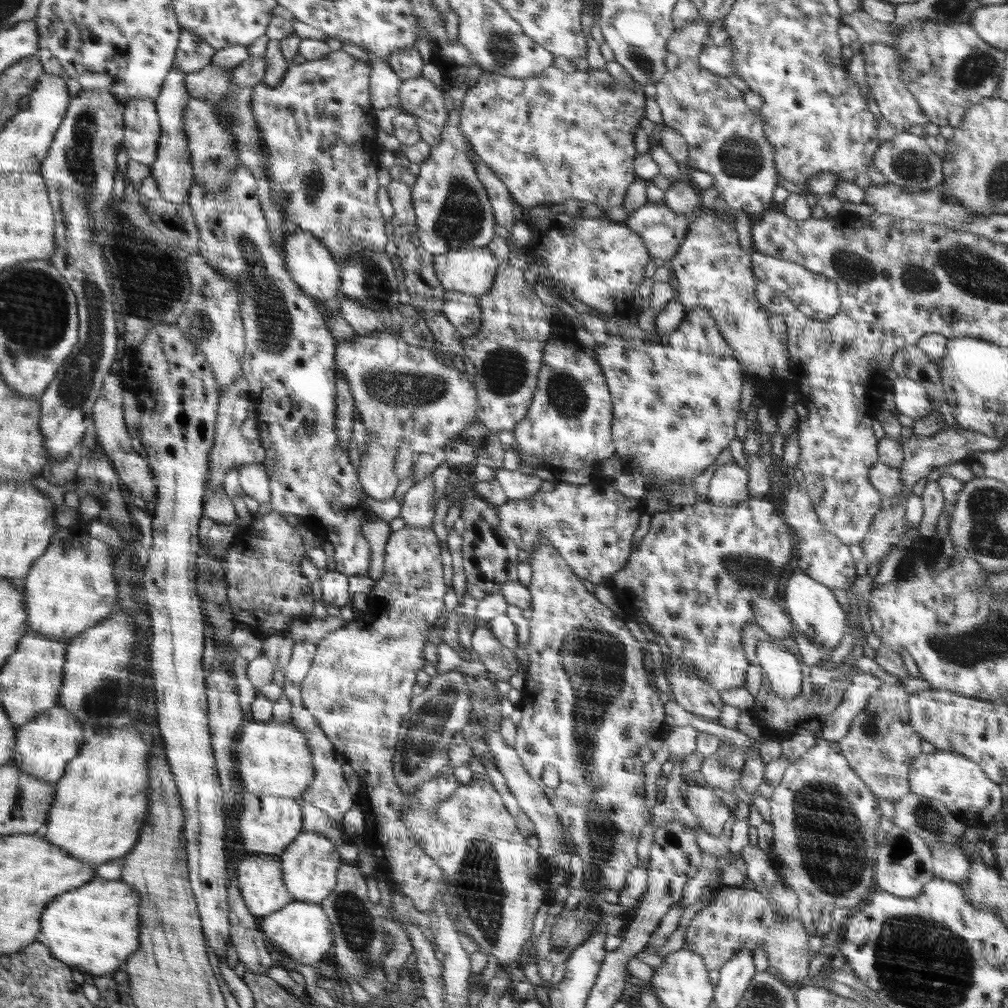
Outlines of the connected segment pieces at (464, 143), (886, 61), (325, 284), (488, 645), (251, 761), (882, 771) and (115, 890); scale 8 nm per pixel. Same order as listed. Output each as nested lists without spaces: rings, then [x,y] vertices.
[[[444,123],[440,144],[431,148],[430,157],[420,165],[416,184],[411,188],[420,244],[433,255],[448,254],[458,249],[487,246],[495,236],[495,218],[482,182],[470,157],[472,146],[461,127]]]
[[[863,43],[861,53],[864,54],[866,80],[876,104],[882,116],[896,128],[897,133],[907,133],[905,130],[909,126],[923,127],[924,124],[929,123],[929,118],[901,79],[901,70],[899,70],[901,56],[899,56],[899,52],[884,43]]]
[[[298,229],[295,234],[285,240],[283,253],[285,266],[289,267],[289,276],[302,291],[321,300],[333,300],[341,288],[341,267],[337,265],[337,262],[334,262],[328,246],[319,237],[307,230]]]
[[[482,621],[471,637],[471,646],[478,654],[479,661],[487,672],[496,674],[500,681],[508,681],[517,674],[518,658],[516,652],[500,645],[498,638],[492,635],[490,621]]]
[[[245,722],[234,748],[237,773],[241,784],[250,793],[296,798],[315,777],[306,737],[291,722]]]
[[[882,684],[867,699],[866,704],[855,716],[848,734],[837,742],[841,754],[846,758],[850,769],[858,775],[858,778],[862,779],[862,782],[866,784],[876,797],[892,802],[911,792],[908,778],[910,766],[922,754],[920,735],[913,729],[909,719],[908,698],[910,698],[910,694],[906,693],[902,686]]]
[[[94,878],[80,886],[78,890],[70,890],[70,894],[62,894],[62,898],[56,898],[50,902],[50,910],[42,914],[42,938],[50,954],[61,960],[66,966],[79,970],[82,973],[92,974],[94,977],[106,974],[114,974],[118,966],[126,962],[130,954],[138,950],[138,902],[139,892],[134,892],[129,884],[118,880],[106,880]]]

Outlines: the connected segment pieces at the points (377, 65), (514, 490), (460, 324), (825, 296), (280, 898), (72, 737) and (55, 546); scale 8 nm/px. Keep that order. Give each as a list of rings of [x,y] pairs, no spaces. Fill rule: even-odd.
[[[366,53],[372,60],[371,70],[373,76],[370,77],[370,98],[375,110],[382,110],[389,106],[399,106],[401,112],[406,112],[400,104],[398,98],[399,88],[402,84],[402,79],[390,68],[386,60],[382,60],[377,56]]]
[[[495,469],[496,478],[510,500],[528,499],[539,491],[542,479],[537,475],[526,474],[519,470]]]
[[[474,298],[474,302],[446,300],[442,312],[463,337],[471,337],[478,332],[481,321],[481,308],[477,298]]]
[[[756,250],[751,252],[751,261],[753,276],[757,282],[765,283],[777,291],[784,292],[802,314],[816,320],[825,321],[839,311],[841,298],[836,284],[826,280],[819,273],[811,272],[805,266],[795,262],[774,258]]]
[[[250,853],[234,866],[233,872],[238,881],[244,905],[252,916],[268,917],[294,902],[294,896],[286,890],[282,882],[280,855]]]
[[[57,704],[34,720],[23,724],[16,730],[17,746],[13,752],[13,765],[22,772],[43,780],[46,784],[55,784],[64,776],[68,764],[77,757],[85,744],[84,727],[63,706]]]
[[[73,523],[58,529],[49,548],[37,558],[28,576],[21,581],[29,631],[52,638],[52,641],[70,642],[97,626],[110,614],[116,602],[116,580],[110,552],[106,558],[108,544],[91,539],[84,527]]]

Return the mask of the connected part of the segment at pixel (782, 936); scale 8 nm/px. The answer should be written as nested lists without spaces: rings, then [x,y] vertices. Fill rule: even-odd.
[[[722,886],[717,891],[714,902],[698,911],[688,925],[685,932],[686,947],[704,959],[709,971],[719,970],[743,948],[752,954],[760,948],[767,954],[768,964],[782,974],[784,982],[796,988],[808,976],[808,965],[813,956],[809,947],[810,936],[795,914],[777,918],[773,910],[770,901],[754,888]]]

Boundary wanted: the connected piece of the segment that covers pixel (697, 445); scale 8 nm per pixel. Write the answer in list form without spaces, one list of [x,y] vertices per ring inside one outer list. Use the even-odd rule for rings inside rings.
[[[695,306],[688,314],[686,320],[678,325],[678,330],[674,331],[667,339],[651,344],[630,345],[624,341],[624,334],[609,335],[604,345],[597,345],[594,348],[598,356],[598,364],[601,366],[611,399],[613,402],[613,420],[611,435],[615,444],[615,452],[623,462],[634,462],[638,466],[645,468],[643,471],[646,477],[659,485],[667,485],[677,482],[677,480],[689,480],[693,474],[701,474],[710,464],[714,463],[720,453],[729,446],[732,439],[736,436],[736,420],[739,413],[740,391],[744,382],[743,370],[740,362],[734,358],[734,351],[723,340],[718,332],[716,321],[712,318],[710,311],[705,306]]]

